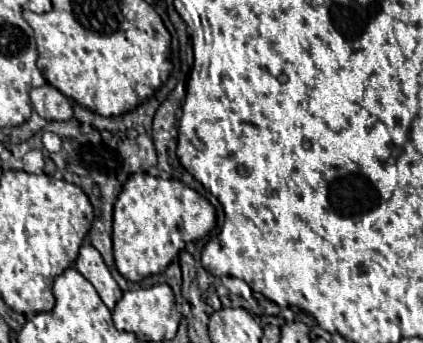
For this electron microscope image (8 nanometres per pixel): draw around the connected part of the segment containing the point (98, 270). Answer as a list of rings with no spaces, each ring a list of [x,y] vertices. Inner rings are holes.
[[[90,243],[82,245],[74,267],[94,285],[94,289],[98,291],[98,295],[102,297],[106,307],[114,309],[116,301],[122,297],[122,291],[120,291],[118,283],[112,279],[102,255]]]

